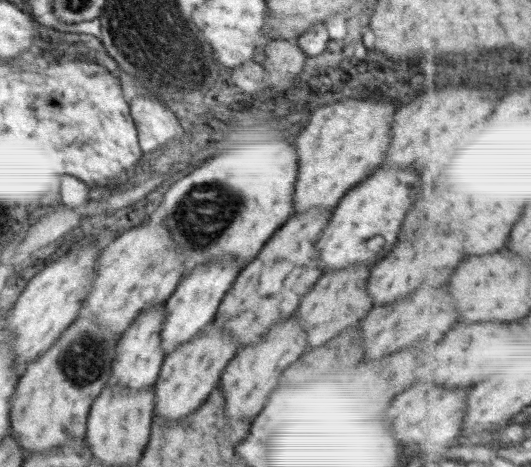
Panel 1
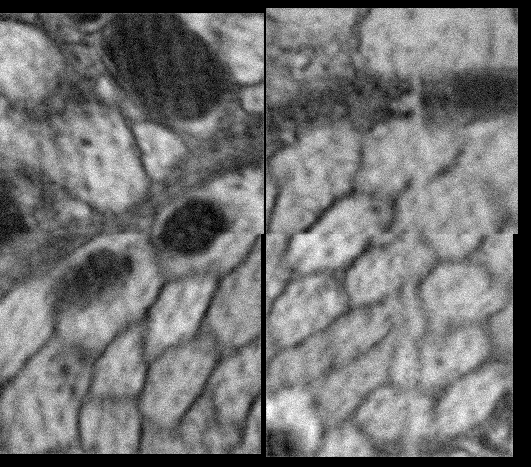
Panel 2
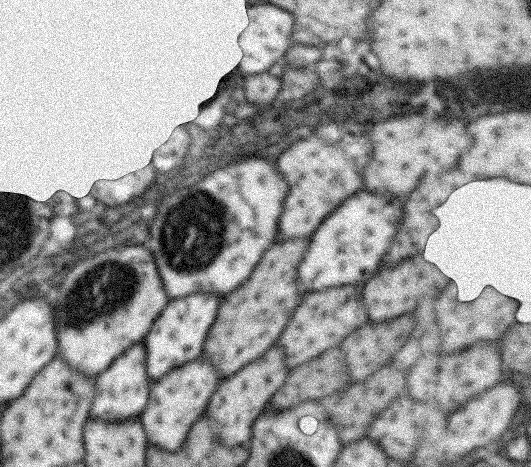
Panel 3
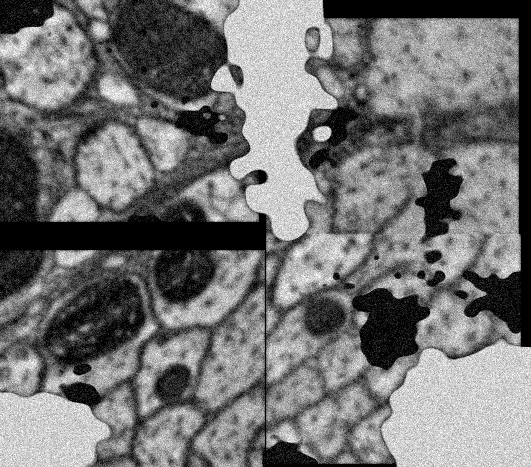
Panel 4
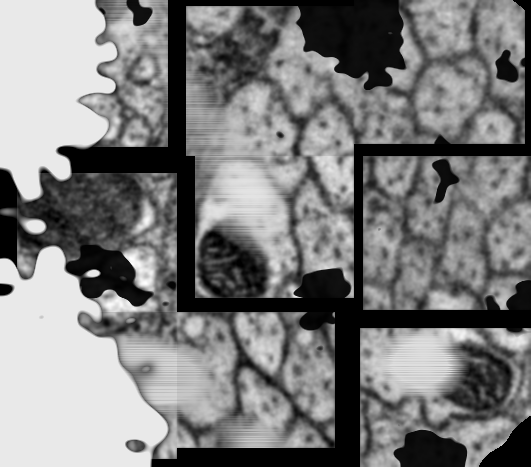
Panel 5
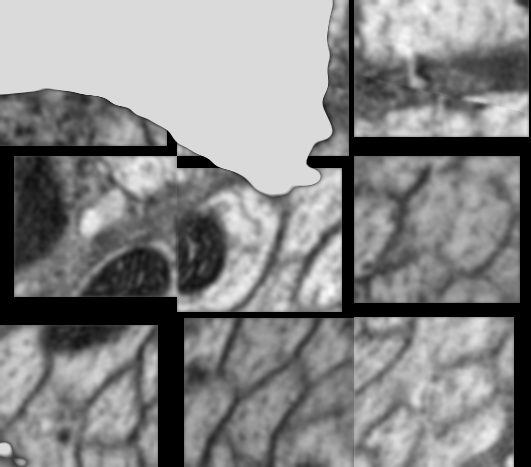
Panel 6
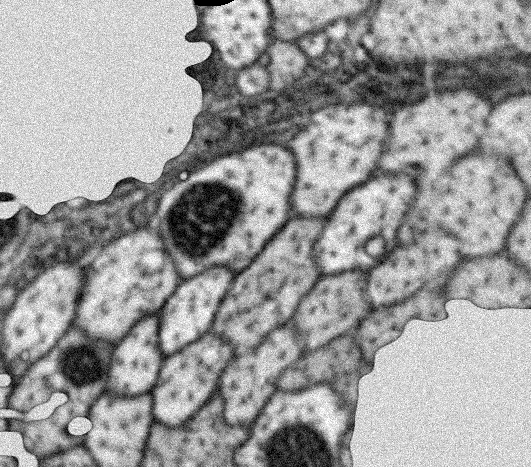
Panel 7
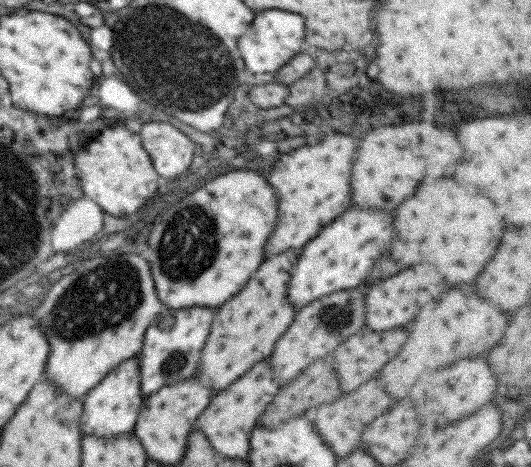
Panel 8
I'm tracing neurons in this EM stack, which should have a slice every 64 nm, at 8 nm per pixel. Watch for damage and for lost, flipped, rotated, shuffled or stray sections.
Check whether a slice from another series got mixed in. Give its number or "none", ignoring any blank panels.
none

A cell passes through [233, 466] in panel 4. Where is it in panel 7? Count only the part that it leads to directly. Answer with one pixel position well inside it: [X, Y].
[248, 382]

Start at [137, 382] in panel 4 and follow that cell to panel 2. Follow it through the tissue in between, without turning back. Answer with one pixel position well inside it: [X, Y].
[175, 319]

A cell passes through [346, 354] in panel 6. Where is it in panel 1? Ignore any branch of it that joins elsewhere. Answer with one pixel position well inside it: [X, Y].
[341, 297]

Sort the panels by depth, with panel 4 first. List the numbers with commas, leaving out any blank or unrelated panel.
4, 8, 6, 3, 2, 5, 7, 1

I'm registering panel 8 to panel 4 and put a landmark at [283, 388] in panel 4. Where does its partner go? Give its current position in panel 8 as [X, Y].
[294, 392]

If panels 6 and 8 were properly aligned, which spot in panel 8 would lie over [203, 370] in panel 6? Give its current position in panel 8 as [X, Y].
[181, 361]

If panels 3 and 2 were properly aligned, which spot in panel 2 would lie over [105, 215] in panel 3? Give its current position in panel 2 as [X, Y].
[103, 227]

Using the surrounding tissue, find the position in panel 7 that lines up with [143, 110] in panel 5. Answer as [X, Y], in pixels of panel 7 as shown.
[280, 74]

